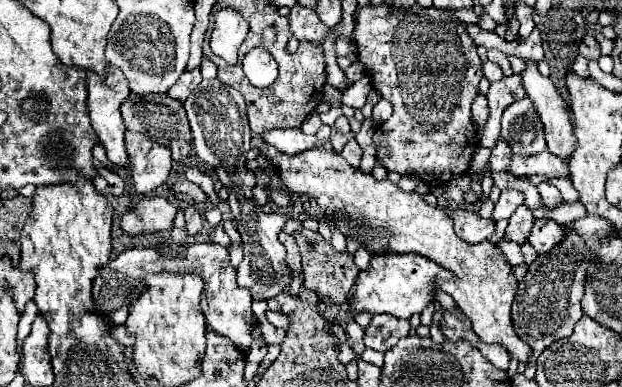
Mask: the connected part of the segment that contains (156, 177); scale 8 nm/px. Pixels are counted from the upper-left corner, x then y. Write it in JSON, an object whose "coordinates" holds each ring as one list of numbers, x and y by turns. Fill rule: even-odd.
{"coordinates":[[126,132,128,172,138,194,152,194,162,186,172,170,170,148,150,134]]}

